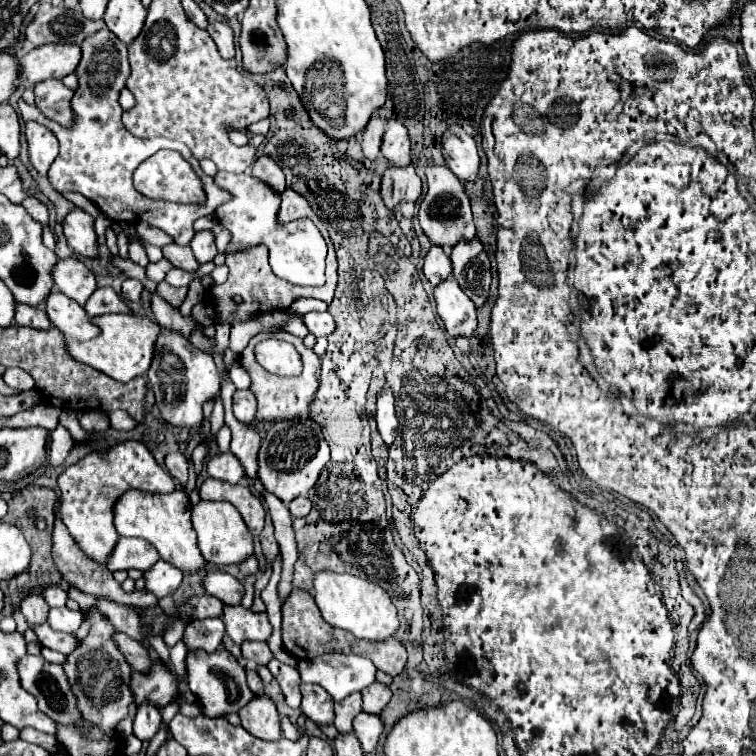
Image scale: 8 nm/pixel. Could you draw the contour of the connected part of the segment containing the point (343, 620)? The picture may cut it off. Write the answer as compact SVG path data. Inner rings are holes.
M318 571L314 575L314 599L322 613L322 617L338 629L350 631L356 637L382 641L398 631L398 615L392 605L388 593L378 583L366 578L334 573L334 571Z

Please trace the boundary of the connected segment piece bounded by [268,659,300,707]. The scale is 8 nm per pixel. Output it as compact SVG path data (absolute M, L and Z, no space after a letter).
M272 659L268 663L268 669L274 675L274 679L280 683L286 703L290 707L300 707L300 675L298 675L298 671L290 665L280 663L278 659Z

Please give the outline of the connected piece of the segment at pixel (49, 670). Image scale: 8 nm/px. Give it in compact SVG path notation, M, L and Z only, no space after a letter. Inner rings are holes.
M26 655L26 657L18 659L18 675L20 675L22 687L38 699L38 709L42 713L46 713L50 719L54 719L56 723L62 723L62 725L68 725L68 723L80 725L82 723L80 713L76 709L76 697L74 697L60 665L48 663L42 655Z

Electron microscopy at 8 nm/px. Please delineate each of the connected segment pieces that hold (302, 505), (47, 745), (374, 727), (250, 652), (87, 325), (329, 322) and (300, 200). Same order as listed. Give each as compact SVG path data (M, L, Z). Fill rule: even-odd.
M296 497L290 505L288 505L292 517L306 517L310 513L310 501L306 497Z
M26 727L26 729L20 731L20 737L24 741L30 741L30 743L36 743L36 745L44 747L48 753L58 753L58 743L56 743L54 735L48 735L48 733L42 733L42 731Z
M364 711L358 713L358 717L354 717L354 733L362 745L362 749L366 753L374 751L378 737L382 733L382 721L378 715L368 715Z
M244 641L242 645L242 655L256 665L266 665L272 659L272 651L264 641Z
M50 291L44 305L46 305L46 313L48 313L52 325L56 329L60 329L66 339L88 341L100 333L100 329L90 323L90 317L82 309L82 305L78 305L64 293Z
M328 311L324 313L306 313L302 317L302 321L306 323L308 331L314 335L314 337L328 337L332 331L334 331L334 319Z
M286 189L286 191L281 194L281 199L278 212L280 224L286 224L304 217L308 217L308 219L312 219L312 221L320 221L318 215L310 209L308 201L306 201L300 193L296 193L296 191L292 191L292 189Z

